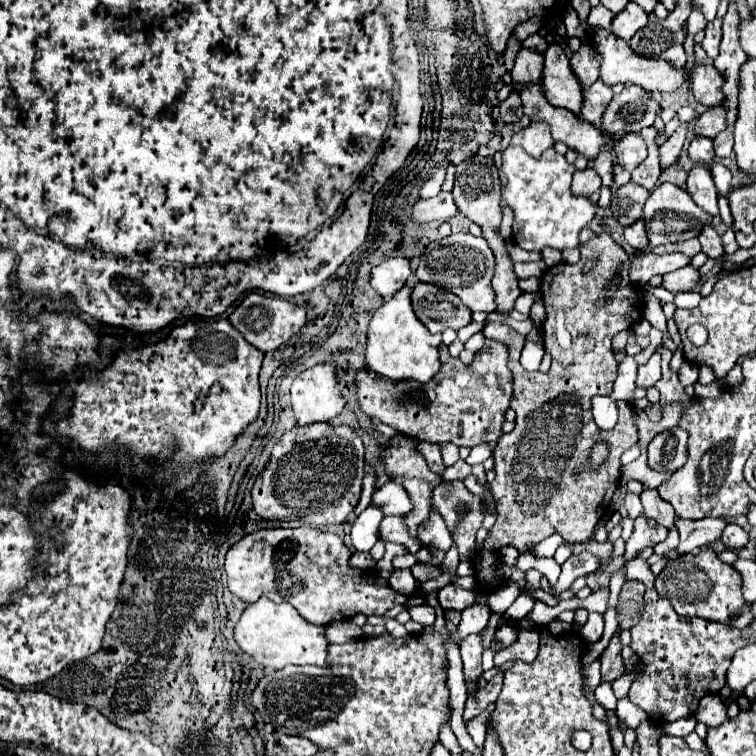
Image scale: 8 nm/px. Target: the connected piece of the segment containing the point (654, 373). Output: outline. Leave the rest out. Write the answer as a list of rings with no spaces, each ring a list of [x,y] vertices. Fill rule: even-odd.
[[[657,349],[645,365],[639,365],[637,387],[649,389],[651,385],[655,385],[659,381],[659,377],[661,377],[661,351],[663,349]]]

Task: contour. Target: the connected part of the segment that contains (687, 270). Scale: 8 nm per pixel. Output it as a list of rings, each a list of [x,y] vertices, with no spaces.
[[[687,265],[683,269],[677,269],[673,273],[667,273],[663,275],[663,287],[667,291],[673,291],[673,293],[681,293],[681,291],[693,291],[701,281],[701,275],[699,275],[699,269]]]

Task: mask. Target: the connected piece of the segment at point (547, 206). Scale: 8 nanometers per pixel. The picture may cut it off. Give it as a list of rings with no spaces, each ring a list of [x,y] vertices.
[[[507,147],[503,151],[503,171],[507,175],[503,199],[515,213],[515,243],[525,251],[541,251],[543,247],[563,251],[579,247],[579,233],[595,217],[597,205],[587,195],[577,197],[571,193],[571,175],[575,167],[555,149],[547,149],[539,159],[535,159],[527,155],[525,149]]]

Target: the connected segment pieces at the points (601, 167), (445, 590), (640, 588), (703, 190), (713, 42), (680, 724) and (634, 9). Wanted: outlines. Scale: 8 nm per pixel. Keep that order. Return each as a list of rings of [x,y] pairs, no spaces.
[[[607,151],[607,153],[599,153],[597,161],[595,161],[595,169],[599,173],[599,177],[603,179],[603,185],[605,187],[615,187],[613,183],[613,177],[611,177],[611,169],[613,169],[613,153]]]
[[[455,583],[445,585],[437,591],[437,601],[443,609],[455,609],[455,611],[463,611],[469,605],[475,603],[475,593],[467,591]]]
[[[625,581],[617,605],[617,621],[621,629],[631,629],[637,625],[639,617],[643,615],[643,593],[645,585],[641,581]]]
[[[693,165],[689,169],[689,175],[687,175],[687,193],[707,213],[719,215],[719,209],[717,209],[717,189],[715,189],[715,183],[713,183],[709,167],[705,167],[705,165]]]
[[[716,17],[712,22],[708,22],[708,31],[707,25],[704,29],[705,36],[703,39],[703,49],[707,53],[707,57],[715,59],[719,55],[719,43],[722,39],[722,18]]]
[[[691,715],[691,717],[685,717],[685,719],[677,719],[677,721],[673,721],[673,723],[665,723],[663,727],[665,727],[665,733],[667,735],[679,735],[679,737],[685,737],[685,735],[689,735],[693,729],[695,729],[695,717]]]
[[[627,3],[623,13],[613,17],[613,33],[625,41],[629,41],[641,27],[647,25],[647,13],[637,3]]]

